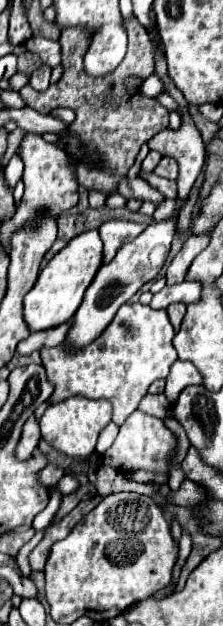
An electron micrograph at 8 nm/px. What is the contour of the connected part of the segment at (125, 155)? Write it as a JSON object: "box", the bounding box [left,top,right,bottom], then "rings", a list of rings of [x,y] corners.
{"box":[19,17,169,195],"rings":[[[135,17],[123,21],[125,21],[129,45],[127,45],[125,61],[121,61],[121,65],[113,73],[107,73],[105,77],[89,77],[83,65],[85,49],[89,49],[89,33],[85,33],[85,29],[81,27],[63,29],[59,43],[63,49],[65,73],[59,79],[59,83],[49,85],[47,91],[35,91],[31,85],[25,85],[19,91],[25,104],[41,114],[48,114],[56,108],[69,108],[75,111],[77,119],[71,123],[71,131],[85,141],[87,149],[91,149],[95,157],[101,157],[101,161],[105,161],[103,163],[105,173],[103,173],[99,169],[91,169],[89,165],[85,163],[81,165],[71,159],[71,163],[77,167],[77,179],[83,187],[99,189],[105,191],[107,195],[117,191],[117,183],[131,169],[141,145],[147,143],[161,129],[169,127],[169,111],[157,99],[143,95],[141,87],[127,89],[125,81],[129,77],[141,77],[143,81],[151,77],[155,69],[155,53],[153,53],[151,39],[147,31],[141,27],[141,23]]]}

